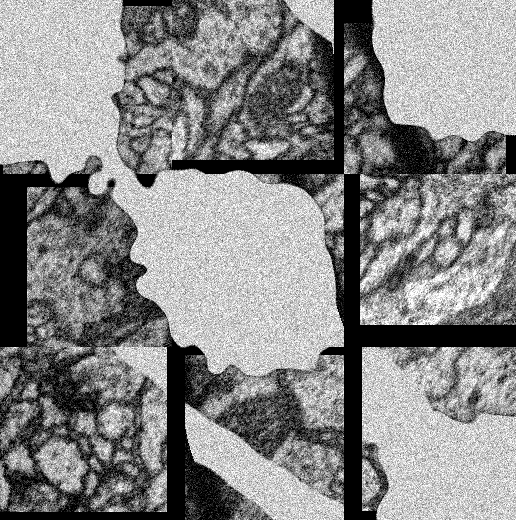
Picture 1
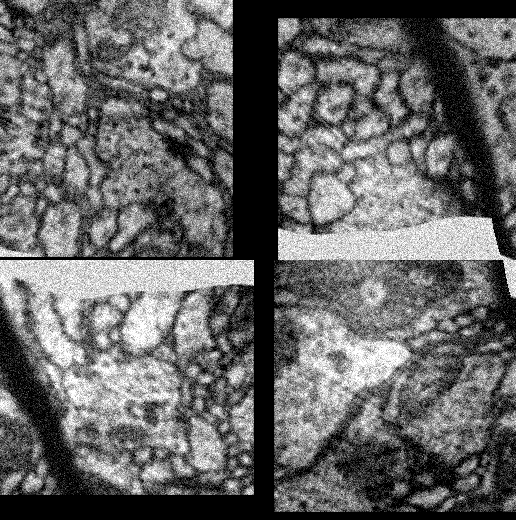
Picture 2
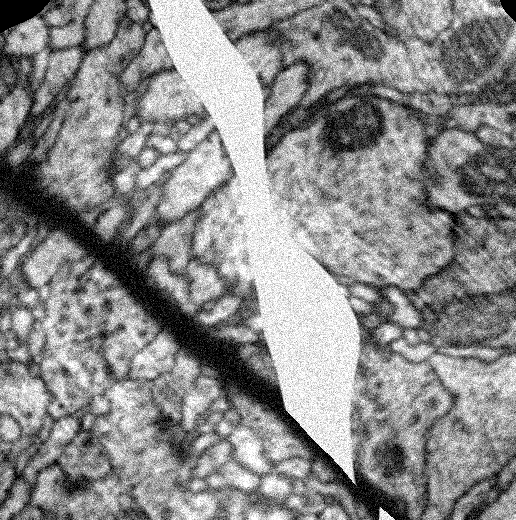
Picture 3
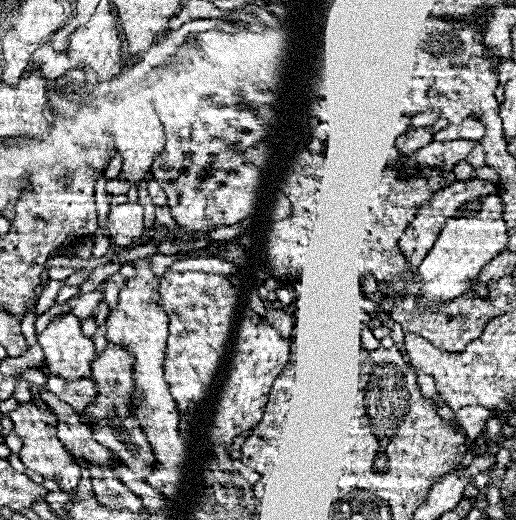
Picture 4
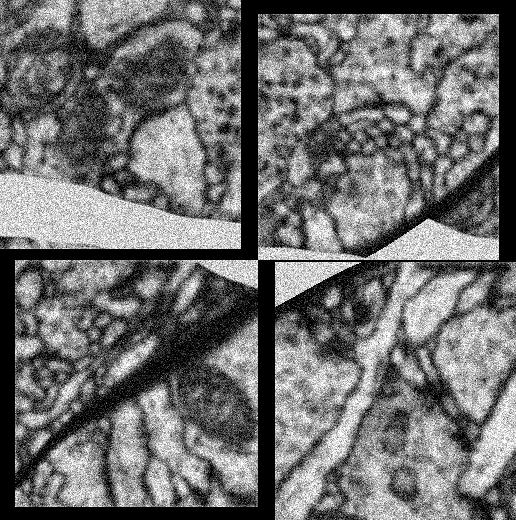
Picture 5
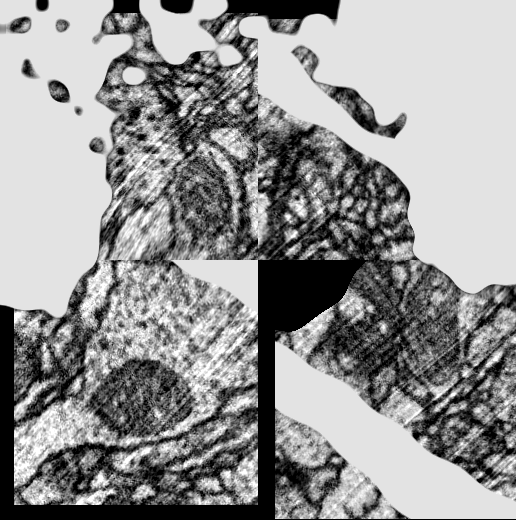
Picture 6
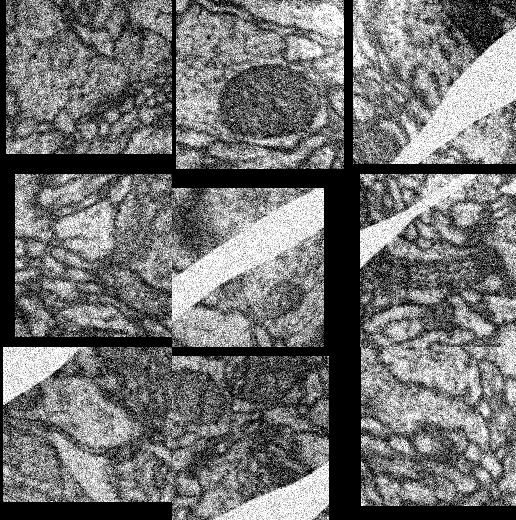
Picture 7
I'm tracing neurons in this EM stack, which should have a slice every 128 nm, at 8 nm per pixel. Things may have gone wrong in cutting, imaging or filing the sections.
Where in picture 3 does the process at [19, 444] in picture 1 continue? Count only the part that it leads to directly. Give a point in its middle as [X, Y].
[159, 49]

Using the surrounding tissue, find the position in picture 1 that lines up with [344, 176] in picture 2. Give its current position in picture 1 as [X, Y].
[140, 147]

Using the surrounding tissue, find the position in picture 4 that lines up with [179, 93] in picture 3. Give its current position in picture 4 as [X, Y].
[56, 321]

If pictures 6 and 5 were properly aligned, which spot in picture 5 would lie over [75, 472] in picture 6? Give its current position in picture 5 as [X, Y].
[212, 501]

